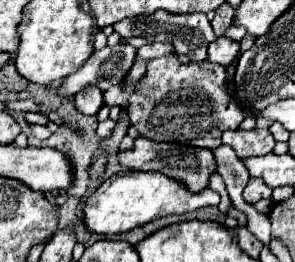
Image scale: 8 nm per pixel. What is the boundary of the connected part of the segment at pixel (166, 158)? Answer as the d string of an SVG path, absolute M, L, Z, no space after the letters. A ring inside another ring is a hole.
M136 137L134 149L132 151L122 151L118 153L118 159L124 167L138 169L138 171L158 171L168 175L170 179L182 183L188 191L200 193L208 187L210 175L216 173L216 159L212 151L208 149L196 149L196 147L186 147L186 145L172 145L172 143L154 143L154 141L144 141L144 137Z

